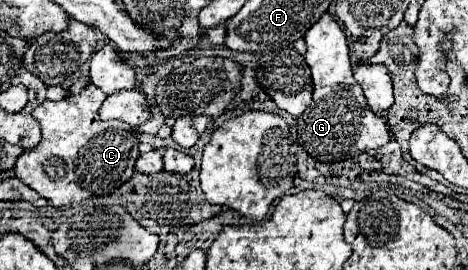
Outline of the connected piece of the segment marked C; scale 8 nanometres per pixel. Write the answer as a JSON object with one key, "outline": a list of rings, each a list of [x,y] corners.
{"outline":[[[88,84],[82,94],[66,96],[58,102],[42,102],[32,110],[40,124],[42,140],[36,148],[26,150],[16,162],[16,176],[36,190],[52,206],[68,206],[92,196],[92,186],[100,186],[112,194],[134,174],[138,156],[136,132],[126,122],[100,120],[98,110],[106,94]]]}

